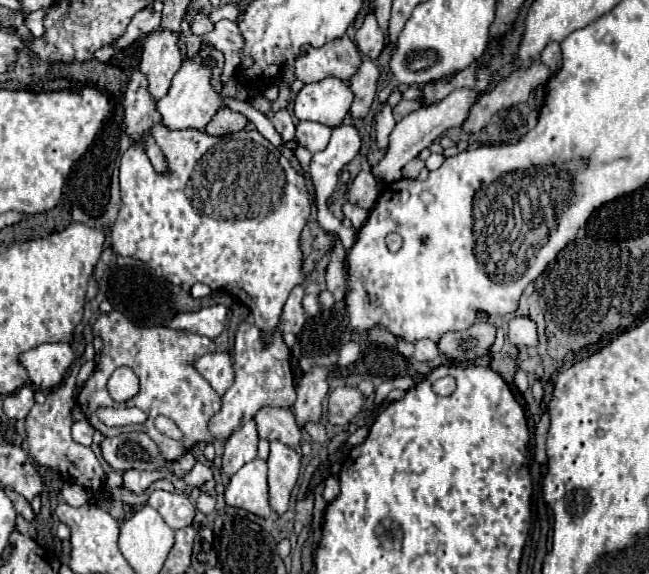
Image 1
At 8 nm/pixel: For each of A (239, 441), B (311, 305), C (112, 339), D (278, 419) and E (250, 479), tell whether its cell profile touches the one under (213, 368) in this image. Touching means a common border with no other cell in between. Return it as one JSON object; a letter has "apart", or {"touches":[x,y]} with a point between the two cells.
{"A":"apart","B":"apart","C":{"touches":[202,374]},"D":"apart","E":"apart"}

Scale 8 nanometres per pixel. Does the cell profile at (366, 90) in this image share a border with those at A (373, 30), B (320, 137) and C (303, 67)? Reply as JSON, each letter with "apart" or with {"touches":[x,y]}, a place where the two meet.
{"A":{"touches":[369,58]},"B":"apart","C":{"touches":[356,69]}}

